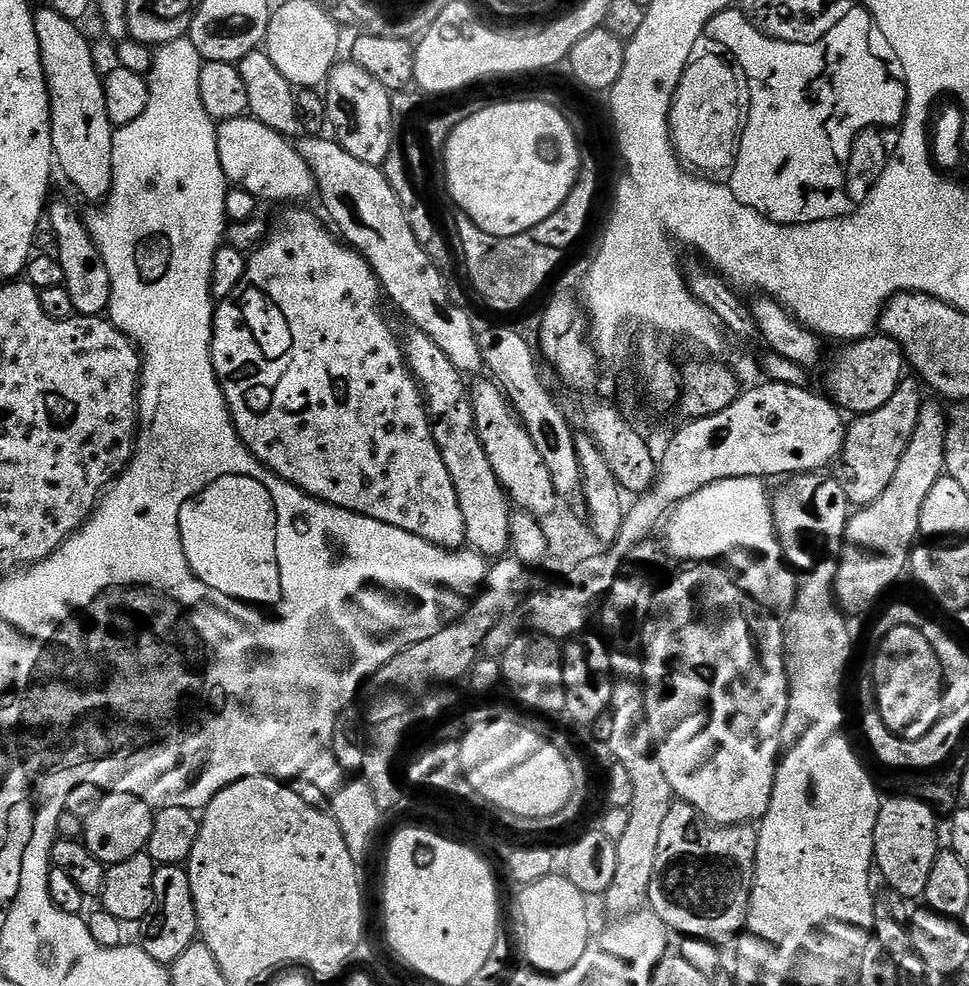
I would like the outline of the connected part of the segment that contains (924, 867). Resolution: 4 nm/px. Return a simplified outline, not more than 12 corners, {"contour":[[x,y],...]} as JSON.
{"contour":[[907,794],[880,805],[874,864],[887,887],[923,897],[937,813]]}

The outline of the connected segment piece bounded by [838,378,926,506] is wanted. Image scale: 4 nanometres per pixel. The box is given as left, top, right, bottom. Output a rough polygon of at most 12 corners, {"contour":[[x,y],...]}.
{"contour":[[901,380],[847,425],[838,479],[849,505],[890,486],[926,399]]}

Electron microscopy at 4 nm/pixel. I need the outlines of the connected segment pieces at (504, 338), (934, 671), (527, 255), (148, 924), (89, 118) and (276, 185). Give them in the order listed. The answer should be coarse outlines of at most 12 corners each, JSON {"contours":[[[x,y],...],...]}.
{"contours":[[[506,326],[477,331],[485,369],[534,441],[557,499],[587,511],[576,432],[535,349]],[[919,628],[883,633],[874,695],[904,740],[940,717],[944,677]],[[457,217],[468,280],[496,312],[522,307],[562,253]],[[162,864],[139,947],[170,966],[197,943],[187,867]],[[37,7],[52,154],[92,202],[112,188],[112,133],[81,25]],[[245,114],[219,121],[229,185],[260,202],[317,195],[289,137]]]}

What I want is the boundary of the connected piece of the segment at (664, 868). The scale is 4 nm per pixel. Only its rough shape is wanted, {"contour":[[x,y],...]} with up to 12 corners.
{"contour":[[673,803],[647,907],[713,942],[748,923],[752,824]]}

